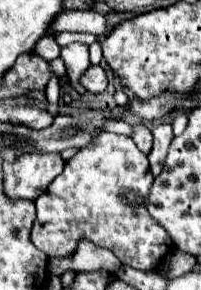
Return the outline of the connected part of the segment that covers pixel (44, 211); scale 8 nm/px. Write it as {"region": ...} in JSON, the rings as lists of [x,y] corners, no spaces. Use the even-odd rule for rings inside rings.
{"region":[[[102,133],[96,147],[80,149],[50,187],[36,199],[36,219],[32,227],[32,243],[48,257],[74,255],[80,239],[88,239],[98,247],[110,249],[122,265],[140,271],[160,269],[164,257],[172,253],[174,243],[164,227],[148,213],[148,195],[152,175],[146,155],[126,135]],[[128,195],[136,195],[136,203],[128,203]]]}

